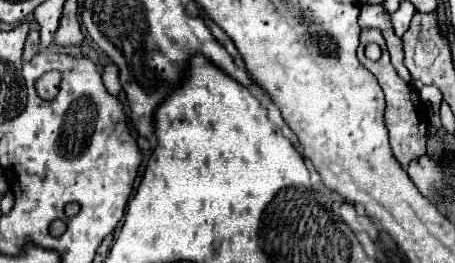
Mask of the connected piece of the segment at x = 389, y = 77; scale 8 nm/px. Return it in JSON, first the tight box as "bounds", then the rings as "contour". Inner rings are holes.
{"bounds":[357,28,429,170],"contour":[[[371,28],[371,30],[363,30],[361,32],[361,44],[359,44],[359,50],[357,50],[357,56],[359,56],[359,62],[377,78],[379,86],[383,88],[385,92],[385,100],[387,100],[387,108],[385,108],[385,126],[389,130],[389,142],[391,142],[391,150],[395,154],[395,158],[399,160],[399,164],[407,170],[409,162],[423,156],[425,154],[425,144],[427,144],[427,130],[429,130],[429,118],[427,118],[427,108],[425,104],[419,100],[419,94],[415,90],[413,84],[405,82],[399,78],[399,74],[395,72],[393,64],[389,62],[389,52],[387,52],[387,46],[385,46],[385,38],[381,36],[379,30]],[[369,42],[377,42],[383,50],[383,56],[379,62],[371,62],[365,58],[363,50]]]}

